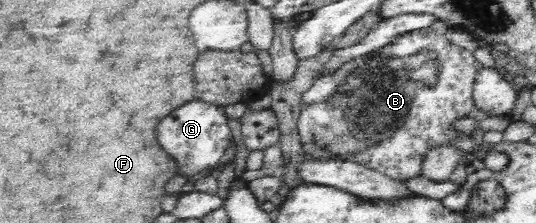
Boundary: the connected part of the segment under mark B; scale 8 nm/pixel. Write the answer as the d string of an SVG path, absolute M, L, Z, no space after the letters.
M430 27L417 29L416 31L405 33L403 36L395 37L392 43L386 45L386 47L349 61L335 73L330 73L330 75L320 77L319 80L314 81L303 93L297 121L297 135L300 138L303 153L312 154L313 156L321 158L331 156L352 160L398 181L408 180L421 175L424 153L426 153L430 147L434 147L434 145L442 145L442 143L444 145L453 145L470 153L470 151L473 151L475 145L478 144L477 136L469 136L468 134L462 134L454 130L452 123L454 123L456 119L466 117L466 115L474 109L472 85L478 73L474 63L476 63L476 58L474 58L472 52L466 50L466 48L456 46L450 42L444 34L438 34Z

